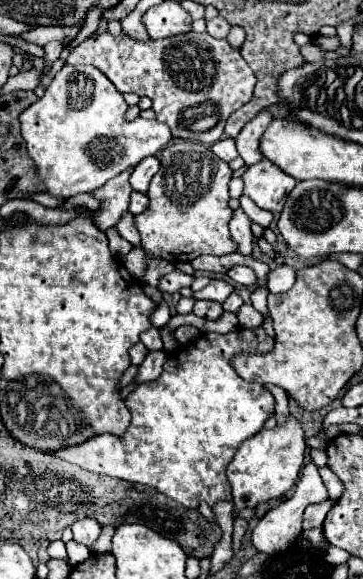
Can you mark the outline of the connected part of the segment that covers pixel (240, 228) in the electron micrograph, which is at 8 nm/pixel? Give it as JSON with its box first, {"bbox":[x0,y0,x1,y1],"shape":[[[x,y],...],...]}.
{"bbox":[230,208,254,256],"shape":[[[236,208],[234,214],[232,214],[232,220],[230,220],[230,232],[232,232],[232,238],[238,244],[238,252],[242,252],[246,256],[252,254],[252,238],[254,236],[252,236],[250,226],[252,226],[250,218],[246,218],[242,208]]]}

